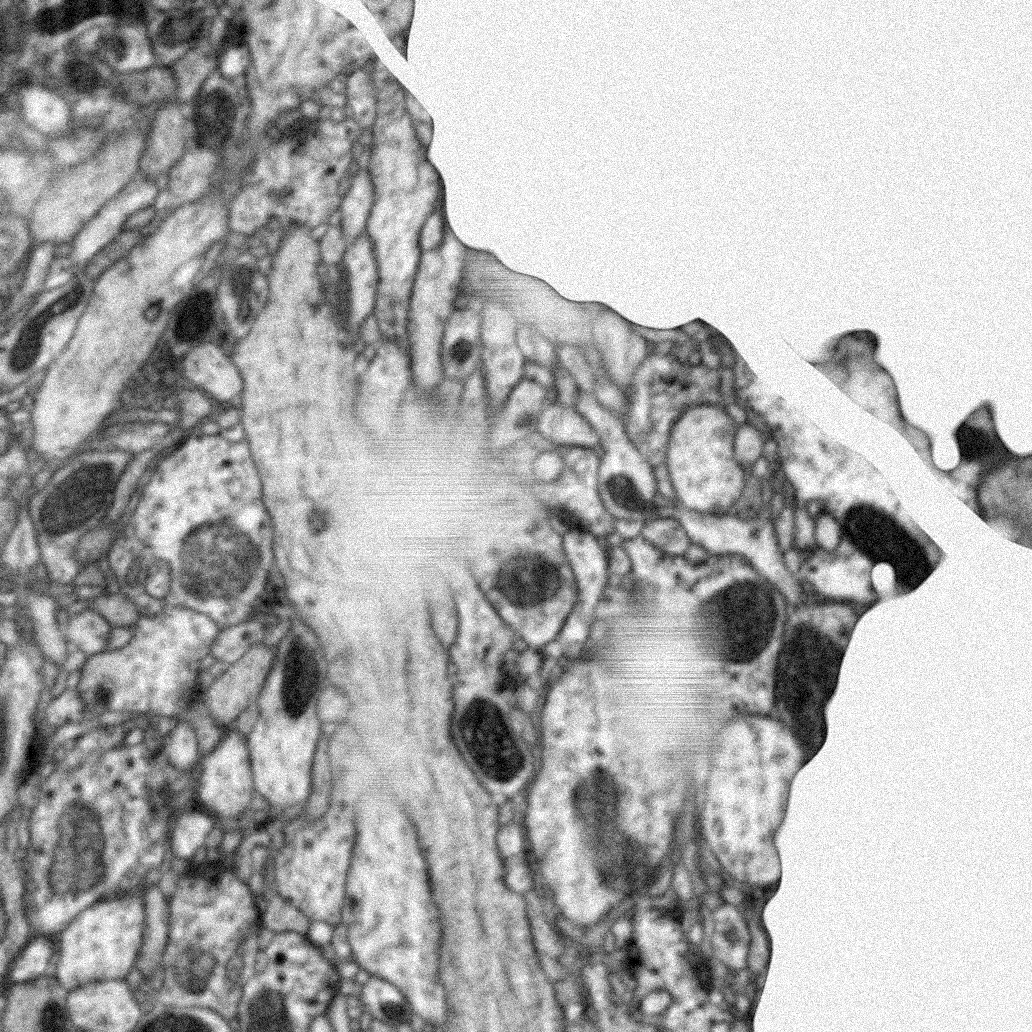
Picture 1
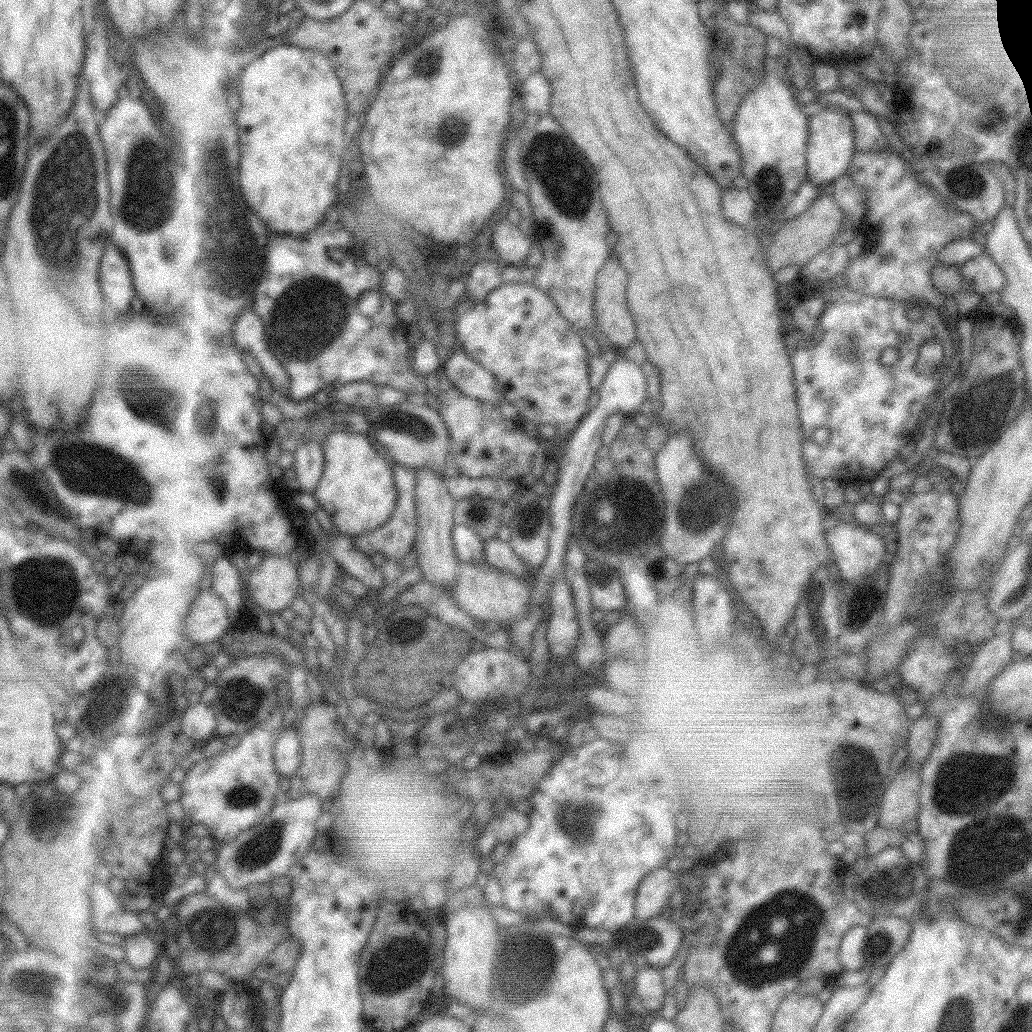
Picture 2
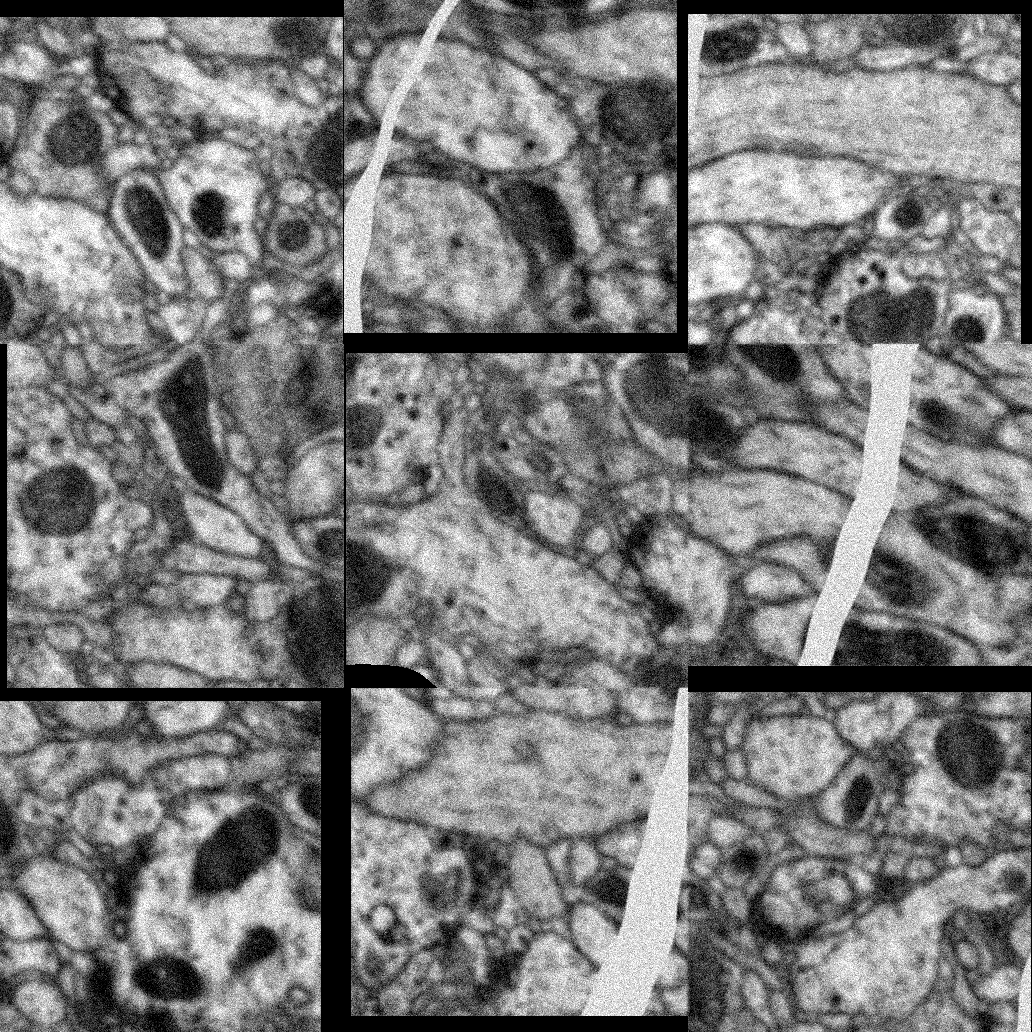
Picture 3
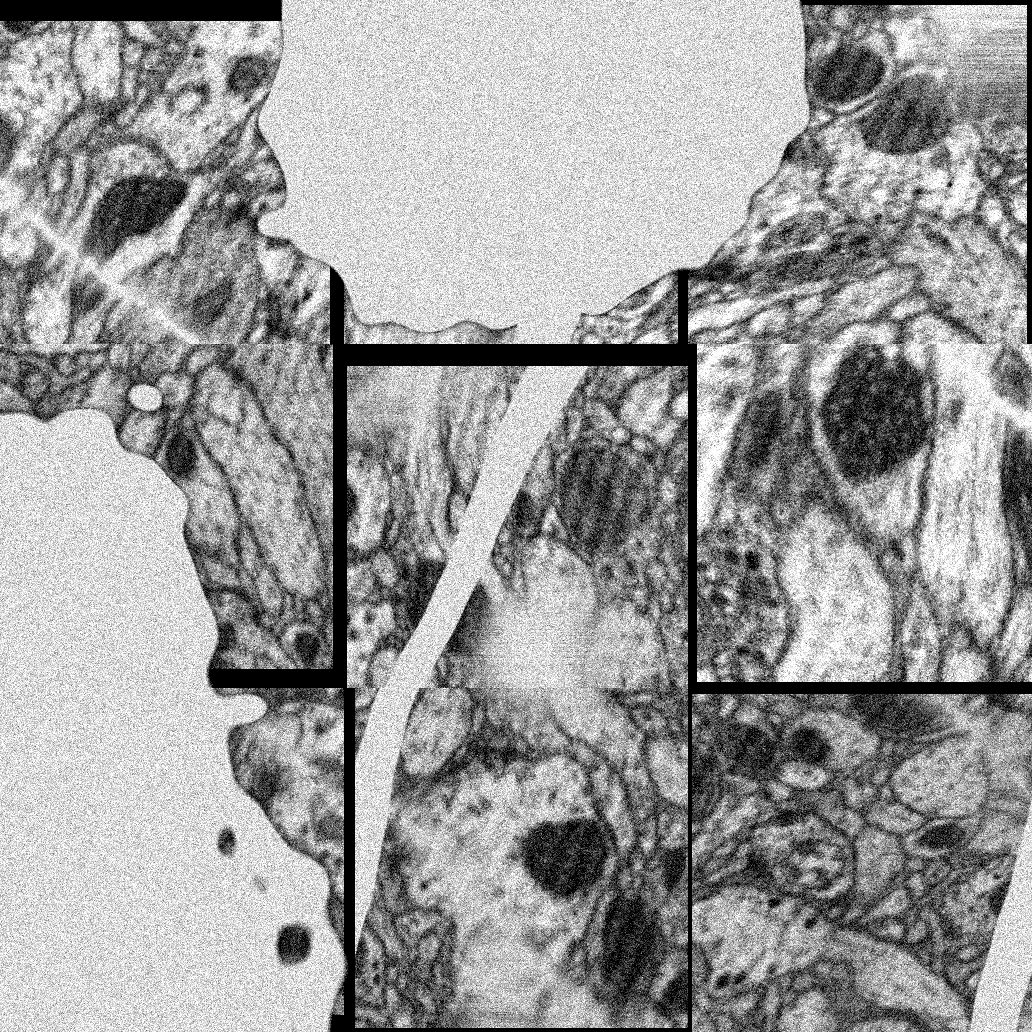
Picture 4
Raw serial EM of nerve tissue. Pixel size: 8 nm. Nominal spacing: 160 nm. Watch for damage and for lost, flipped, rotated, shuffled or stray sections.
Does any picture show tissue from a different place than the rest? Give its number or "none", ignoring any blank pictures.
none

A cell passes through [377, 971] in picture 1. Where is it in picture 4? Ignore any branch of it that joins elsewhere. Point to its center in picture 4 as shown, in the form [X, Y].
[270, 497]

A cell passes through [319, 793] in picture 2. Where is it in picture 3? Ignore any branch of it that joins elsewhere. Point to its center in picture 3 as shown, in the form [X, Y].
[204, 280]

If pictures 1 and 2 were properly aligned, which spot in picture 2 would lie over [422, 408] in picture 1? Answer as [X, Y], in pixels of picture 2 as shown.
[637, 514]

